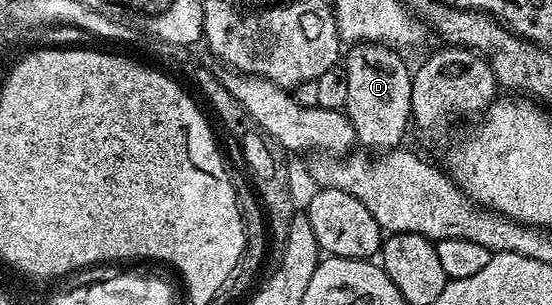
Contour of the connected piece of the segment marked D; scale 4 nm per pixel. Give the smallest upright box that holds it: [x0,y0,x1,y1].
[344,41,412,151]

